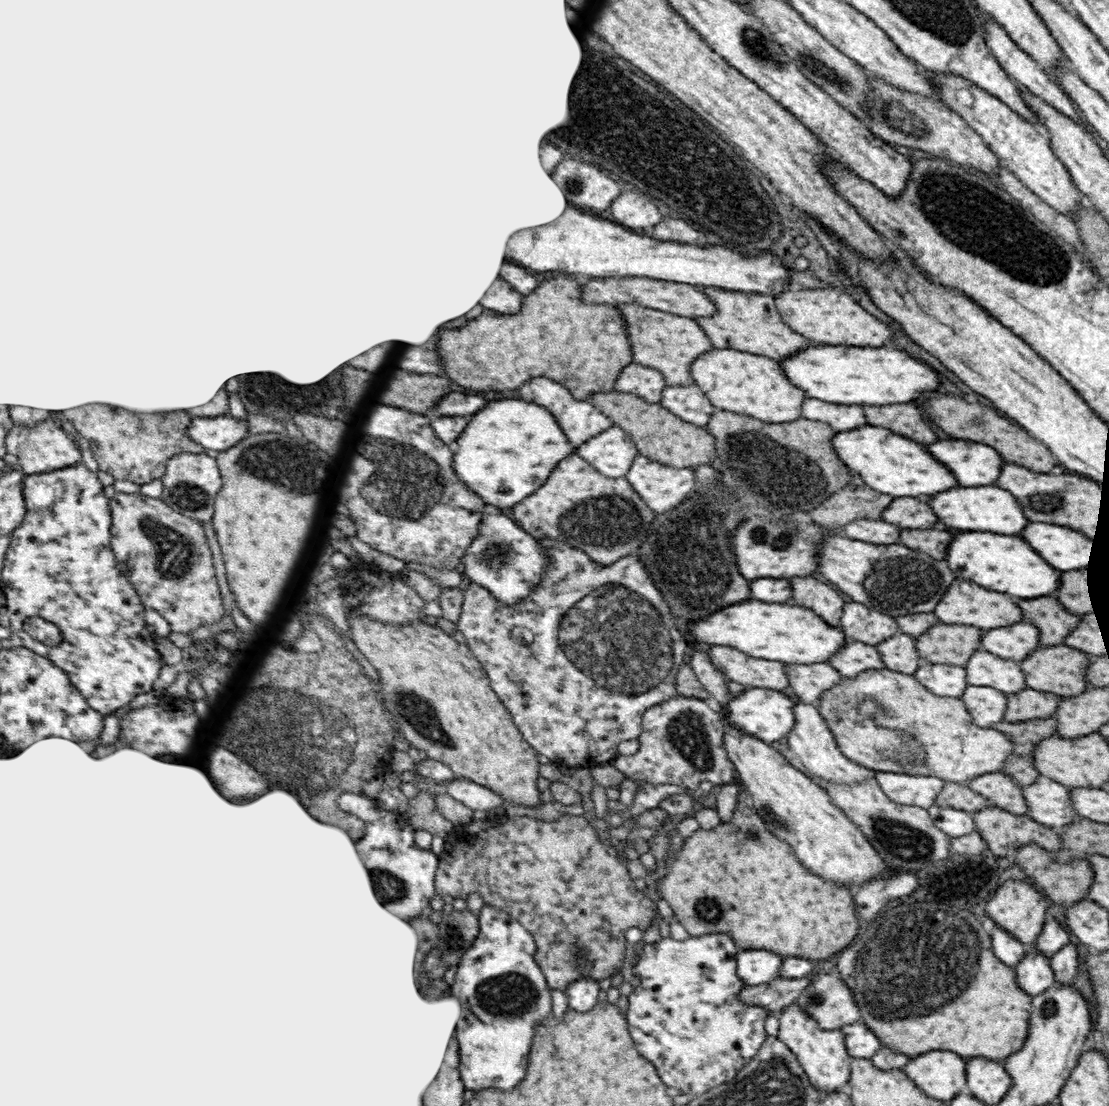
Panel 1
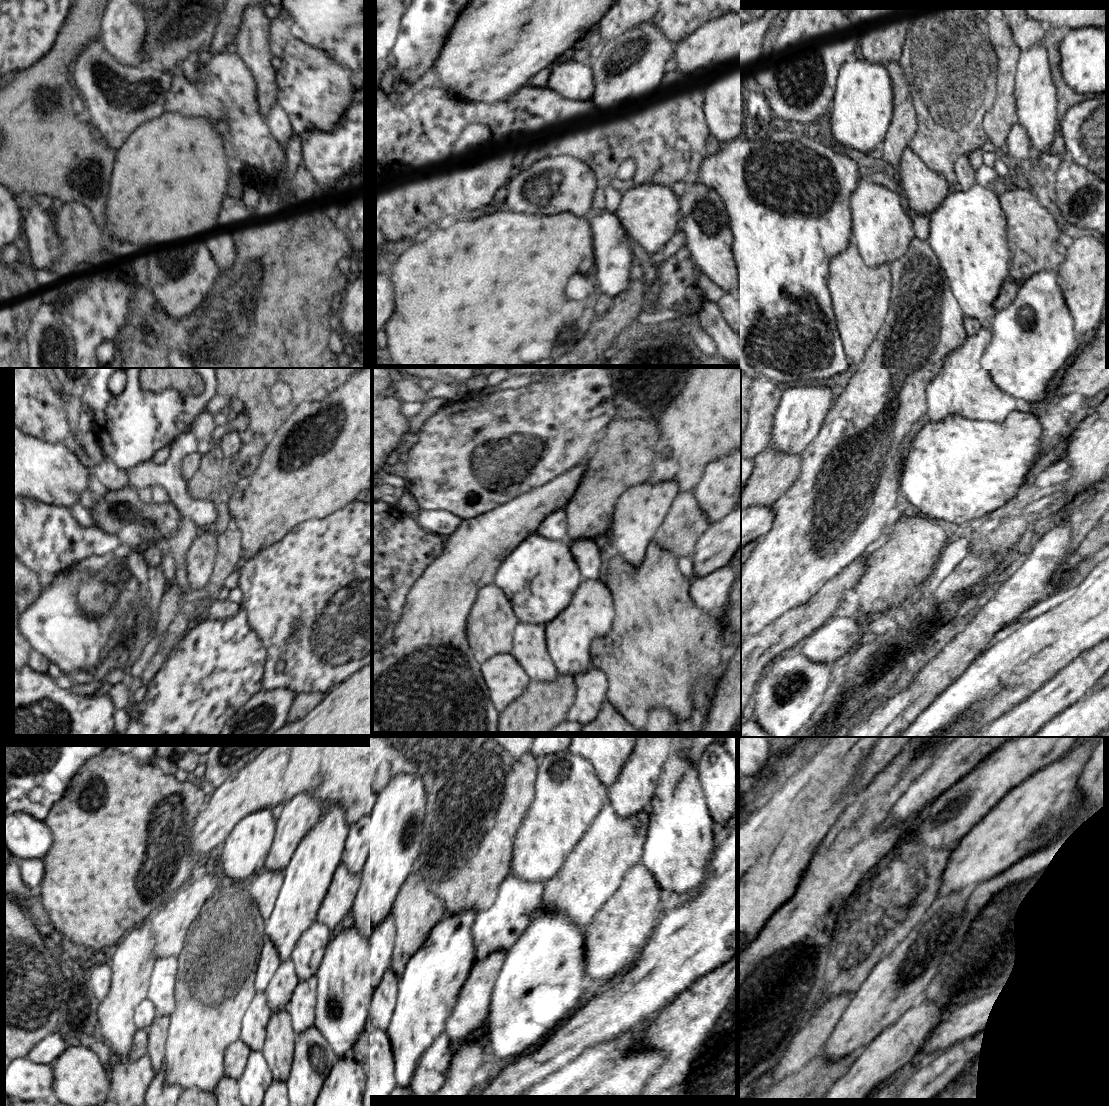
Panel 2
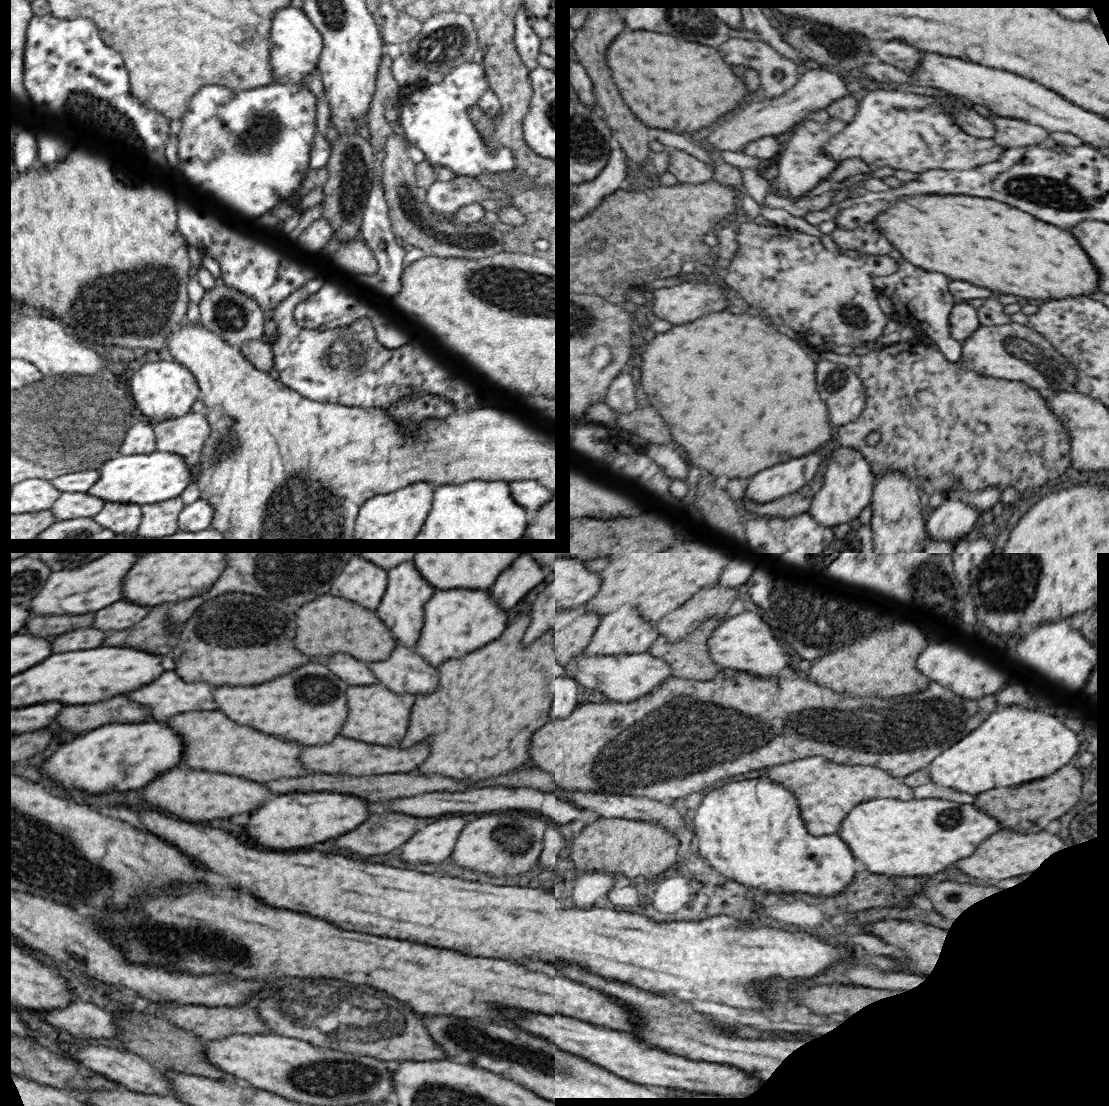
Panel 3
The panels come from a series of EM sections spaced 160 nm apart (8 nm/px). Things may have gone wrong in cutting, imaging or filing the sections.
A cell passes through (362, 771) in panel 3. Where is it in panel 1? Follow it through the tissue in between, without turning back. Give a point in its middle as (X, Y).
(682, 300)

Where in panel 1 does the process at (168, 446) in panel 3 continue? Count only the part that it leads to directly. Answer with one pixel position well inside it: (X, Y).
(749, 672)

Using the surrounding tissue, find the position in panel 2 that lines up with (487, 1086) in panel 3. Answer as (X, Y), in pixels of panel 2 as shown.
(1029, 789)

